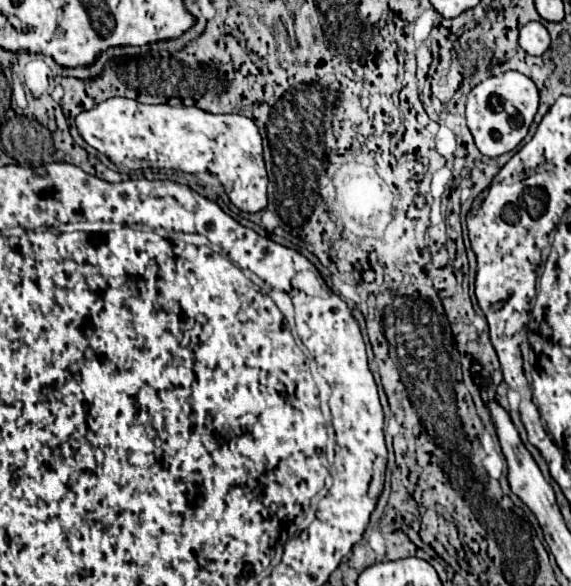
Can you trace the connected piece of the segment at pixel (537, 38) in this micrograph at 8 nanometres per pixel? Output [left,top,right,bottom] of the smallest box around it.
[519,21,549,55]

